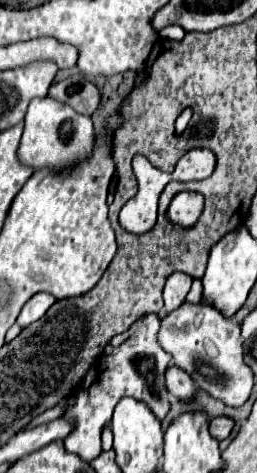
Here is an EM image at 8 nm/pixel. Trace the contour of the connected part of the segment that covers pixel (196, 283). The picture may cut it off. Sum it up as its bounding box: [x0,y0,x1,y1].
[185,279,202,304]

